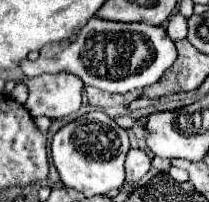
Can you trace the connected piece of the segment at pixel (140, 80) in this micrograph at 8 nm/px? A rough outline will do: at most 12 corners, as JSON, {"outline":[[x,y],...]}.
{"outline":[[92,16],[20,62],[126,94],[174,64],[166,28]]}

